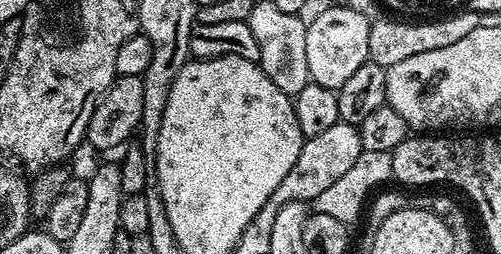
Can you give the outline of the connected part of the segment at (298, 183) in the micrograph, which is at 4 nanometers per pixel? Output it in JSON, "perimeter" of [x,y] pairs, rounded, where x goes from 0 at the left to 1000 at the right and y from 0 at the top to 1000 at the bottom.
{"perimeter":[[[671,480],[633,535],[609,547],[587,657],[579,661],[579,677],[517,823],[507,866],[491,890],[485,921],[495,921],[495,937],[539,937],[559,815],[579,795],[621,799],[647,744],[659,740],[715,630],[725,594],[717,500],[699,492],[697,480]]]}

